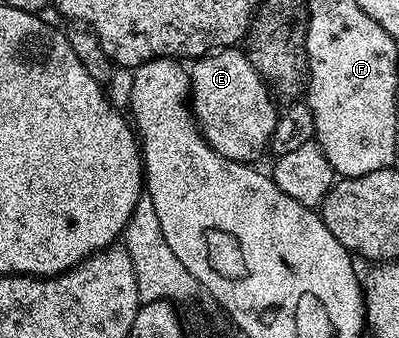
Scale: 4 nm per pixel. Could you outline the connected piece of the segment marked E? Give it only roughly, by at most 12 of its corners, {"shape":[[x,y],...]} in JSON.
{"shape":[[246,50],[192,63],[191,113],[205,142],[248,165],[281,111]]}

